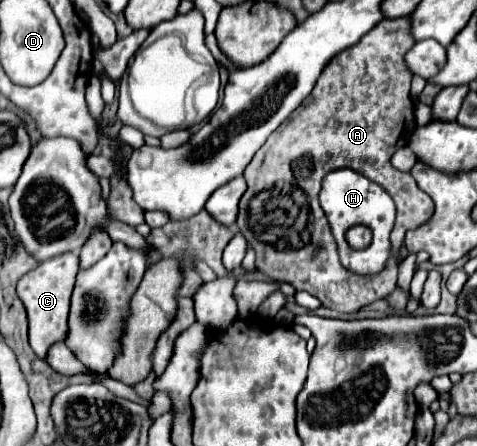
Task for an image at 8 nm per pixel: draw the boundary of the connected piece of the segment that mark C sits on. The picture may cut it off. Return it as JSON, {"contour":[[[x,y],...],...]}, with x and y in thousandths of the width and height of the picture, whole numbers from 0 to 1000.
{"contour":[[[136,565],[128,574],[86,587],[73,605],[57,610],[36,632],[36,664],[44,668],[61,713],[61,771],[78,789],[78,798],[94,803],[99,780],[136,758],[145,673],[149,673],[161,605],[166,605],[166,574],[157,565]]]}

